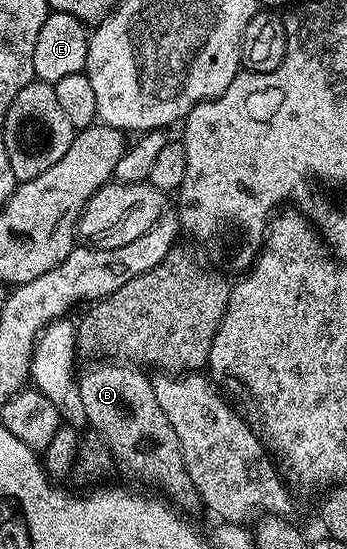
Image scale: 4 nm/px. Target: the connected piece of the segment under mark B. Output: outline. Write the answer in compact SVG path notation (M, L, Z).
M122 361L95 363L98 363L95 367L77 376L77 383L89 426L108 445L115 464L135 475L140 482L147 483L142 485L161 493L183 512L199 510L196 485L192 485L192 477L188 477L188 469L184 469L180 441L176 441L176 432L172 430L168 417L164 417L160 401L156 401L156 393L150 384L151 376L142 372L145 370Z

